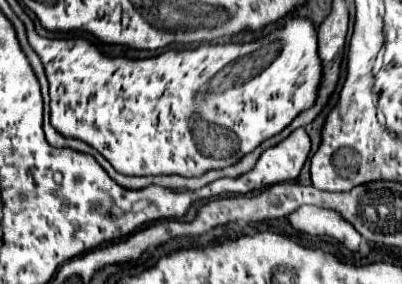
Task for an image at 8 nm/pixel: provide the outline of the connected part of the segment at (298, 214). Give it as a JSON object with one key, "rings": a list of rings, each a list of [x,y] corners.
{"rings":[[[302,205],[294,213],[290,213],[288,219],[296,231],[302,231],[308,235],[328,235],[344,243],[350,251],[356,251],[362,241],[362,235],[354,229],[354,225],[348,223],[338,211],[332,211],[332,209]]]}

